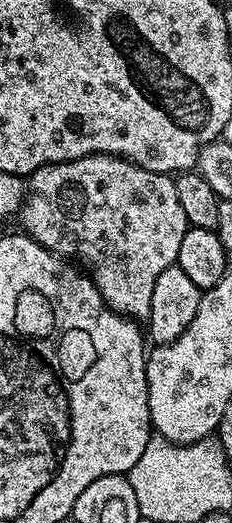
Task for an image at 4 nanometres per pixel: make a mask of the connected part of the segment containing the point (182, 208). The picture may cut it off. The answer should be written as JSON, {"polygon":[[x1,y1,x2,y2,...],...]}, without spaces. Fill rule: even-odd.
{"polygon":[[89,154,71,162,57,162,51,166,40,167,39,170,29,175,26,184,26,198,22,202,22,208,18,211,16,218,17,221,22,221,21,229,29,238,36,240,36,244,48,248,53,254,60,255,61,258,73,260,83,271,88,272,90,279,96,284,100,296,113,310,124,315,125,318,135,320,149,319,150,309,152,308,152,287,155,286,156,280,160,277,160,272,164,272,164,268,177,263,180,240,184,240,184,232,188,228,186,205,182,202,180,188,175,179,168,174,157,174,151,170,140,168,126,158,117,158,115,154]]}

